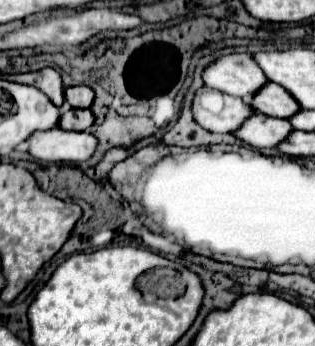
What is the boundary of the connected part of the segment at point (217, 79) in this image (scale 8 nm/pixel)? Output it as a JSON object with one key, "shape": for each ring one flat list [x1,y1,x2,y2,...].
{"shape":[[251,54,223,56,205,68,203,80,205,86,231,96,239,96,243,100,251,100,251,96,259,92,263,84,269,84,267,76,263,76,263,70,255,64]]}

